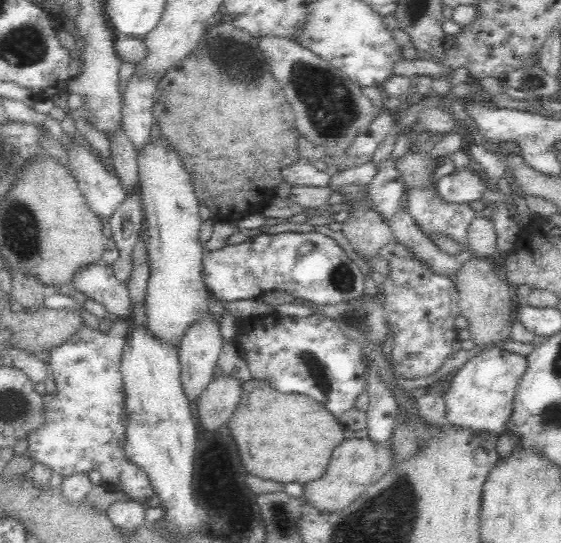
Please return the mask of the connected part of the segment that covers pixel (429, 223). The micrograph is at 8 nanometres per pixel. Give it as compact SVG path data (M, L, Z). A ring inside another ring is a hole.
M409 149L396 160L396 166L403 177L404 185L406 185L406 201L408 201L408 210L412 212L414 220L420 224L420 228L427 235L433 236L434 233L443 233L444 236L452 238L461 245L468 245L468 227L472 220L477 216L477 211L472 209L468 203L450 202L442 198L442 194L436 188L436 177L434 171L439 167L442 157L435 158L428 155L428 151L414 151Z

